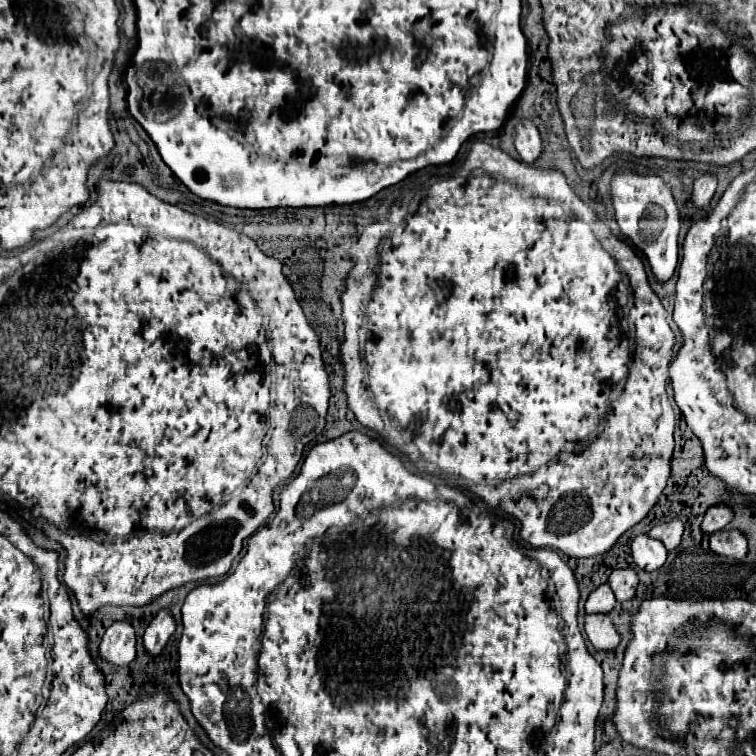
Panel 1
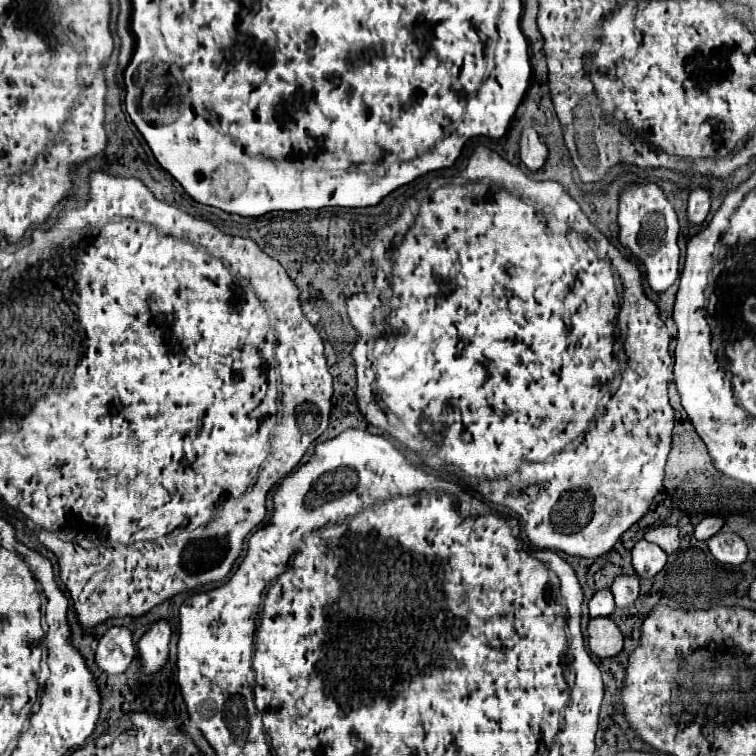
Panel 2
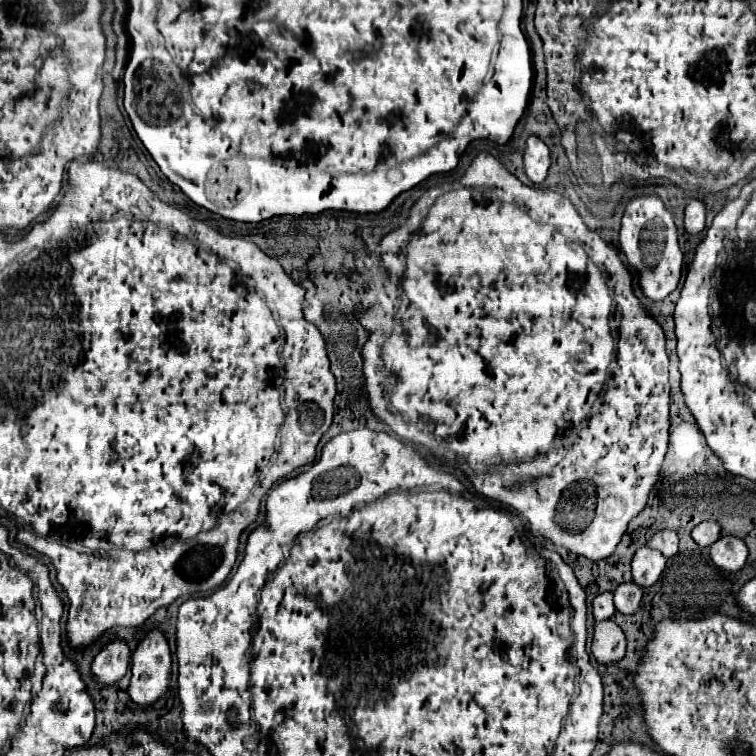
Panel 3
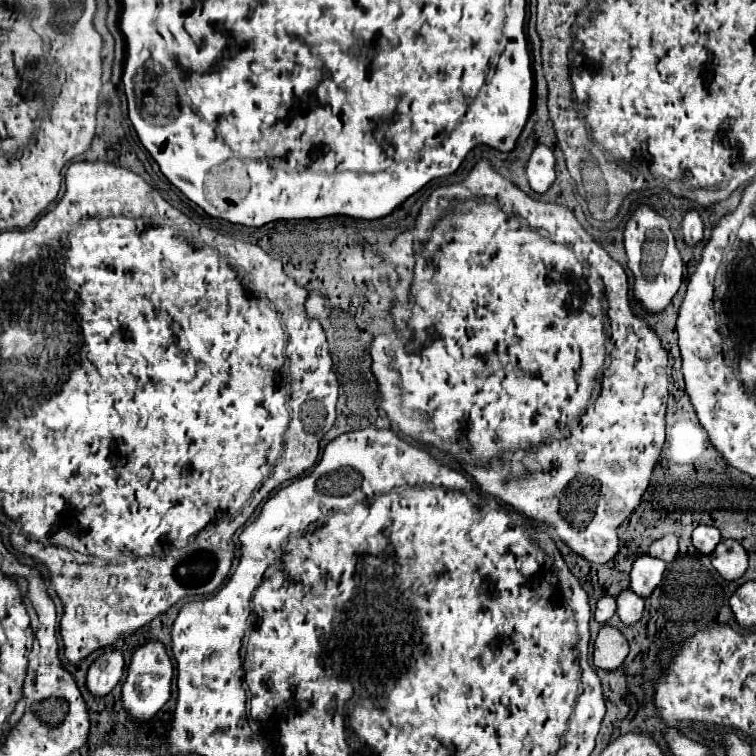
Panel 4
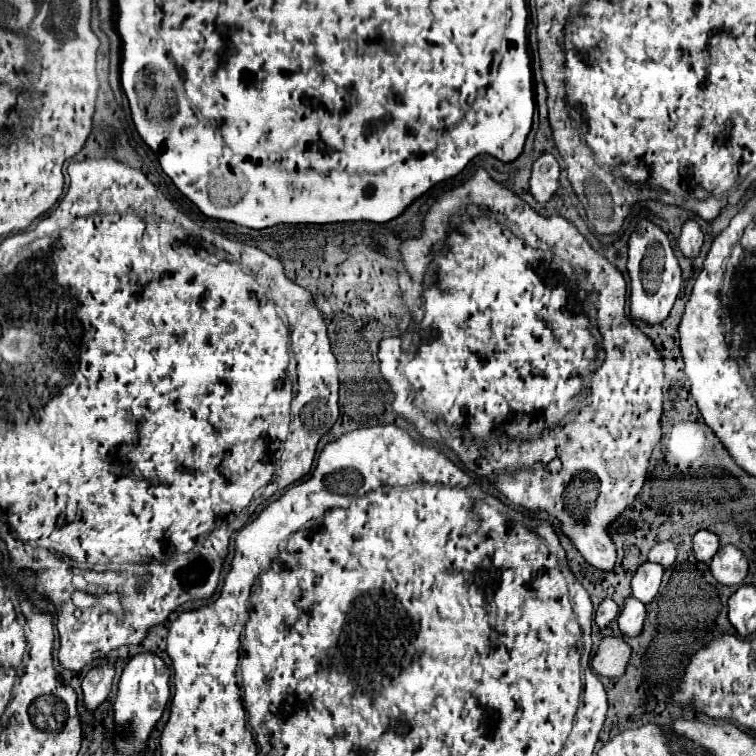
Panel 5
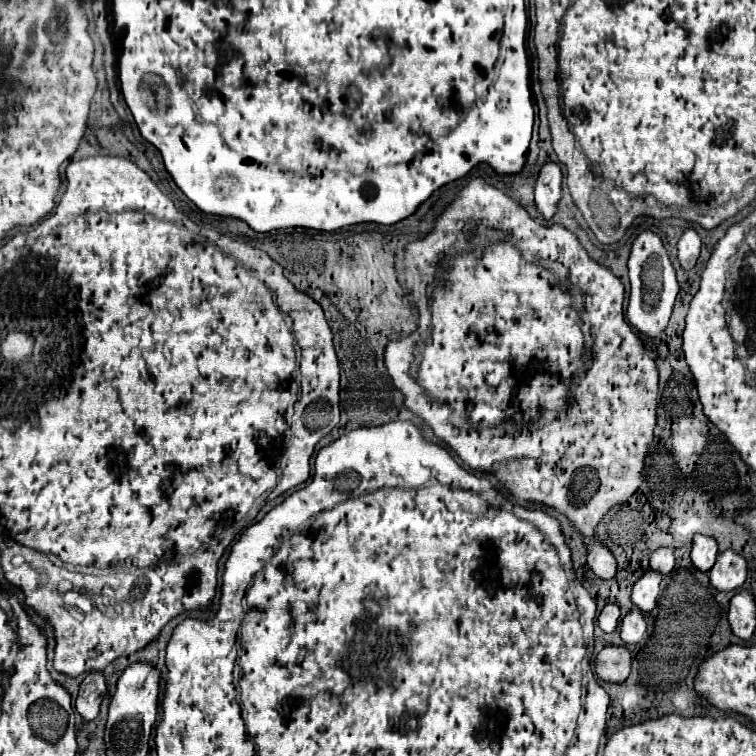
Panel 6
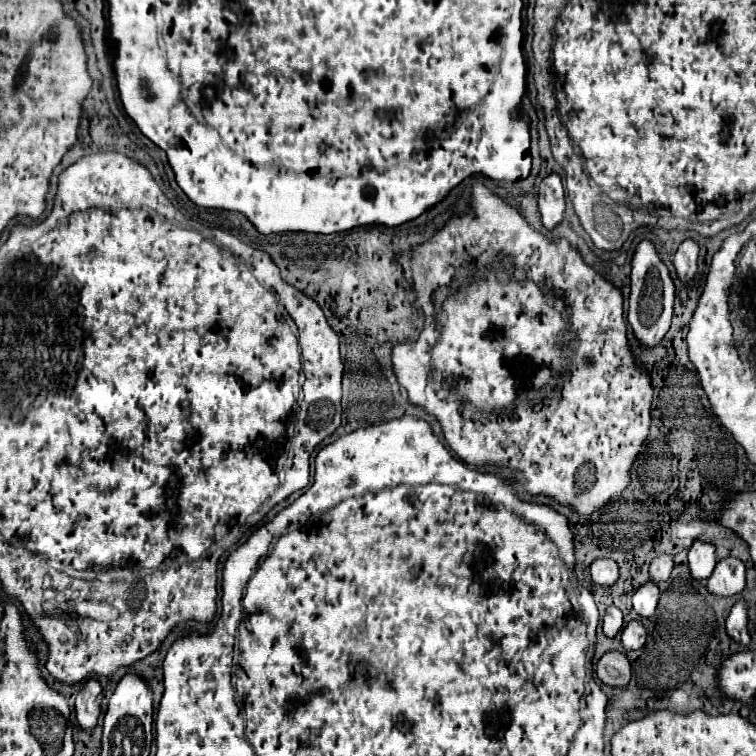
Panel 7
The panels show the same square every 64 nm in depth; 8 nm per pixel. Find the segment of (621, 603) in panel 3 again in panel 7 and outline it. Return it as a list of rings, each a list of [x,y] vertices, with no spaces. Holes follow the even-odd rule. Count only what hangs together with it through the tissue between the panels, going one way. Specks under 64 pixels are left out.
[[[632,620],[626,624],[626,628],[622,630],[622,646],[626,652],[630,650],[640,650],[646,642],[646,630],[642,626],[640,620]]]

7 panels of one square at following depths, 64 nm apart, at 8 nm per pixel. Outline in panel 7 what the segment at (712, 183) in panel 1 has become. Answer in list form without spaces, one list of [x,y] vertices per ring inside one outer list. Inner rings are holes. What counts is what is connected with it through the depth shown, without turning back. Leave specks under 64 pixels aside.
[[[694,240],[682,242],[672,258],[676,274],[682,282],[690,282],[696,276],[696,268],[698,268],[696,260],[698,260],[698,244]]]

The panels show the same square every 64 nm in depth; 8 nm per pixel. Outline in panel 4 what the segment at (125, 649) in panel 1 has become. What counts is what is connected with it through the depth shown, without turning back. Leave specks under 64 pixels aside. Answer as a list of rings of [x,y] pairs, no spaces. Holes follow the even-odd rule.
[[[120,650],[102,654],[88,670],[86,676],[86,688],[94,698],[106,696],[124,674],[124,656]]]

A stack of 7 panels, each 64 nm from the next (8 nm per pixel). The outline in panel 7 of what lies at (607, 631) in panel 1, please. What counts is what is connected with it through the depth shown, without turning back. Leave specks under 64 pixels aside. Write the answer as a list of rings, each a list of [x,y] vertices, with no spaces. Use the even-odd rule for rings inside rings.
[[[606,652],[600,658],[596,672],[600,682],[612,688],[626,688],[632,676],[632,668],[624,652]]]

